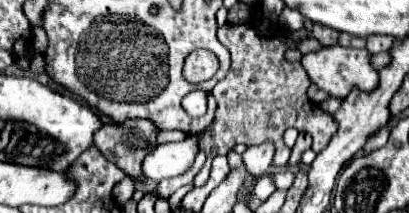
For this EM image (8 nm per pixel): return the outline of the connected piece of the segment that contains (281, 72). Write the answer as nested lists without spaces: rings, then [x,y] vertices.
[[[254,26],[218,28],[218,40],[230,50],[232,62],[226,78],[220,80],[212,90],[218,108],[214,122],[208,126],[200,140],[200,150],[204,150],[208,156],[204,168],[200,170],[200,186],[208,180],[212,158],[228,154],[240,142],[246,146],[254,146],[272,140],[276,144],[272,166],[282,168],[286,166],[290,156],[290,150],[282,142],[282,134],[286,128],[296,128],[300,132],[312,134],[311,148],[316,154],[322,151],[322,146],[328,144],[328,138],[332,138],[336,130],[334,118],[308,100],[308,74],[304,70],[290,70],[290,62],[286,60],[286,50],[294,50],[298,42],[308,38],[306,28],[300,28],[296,32],[272,28],[270,32],[272,36],[266,36]]]

